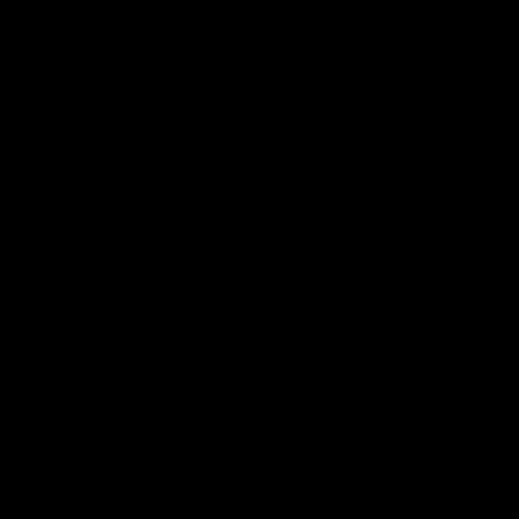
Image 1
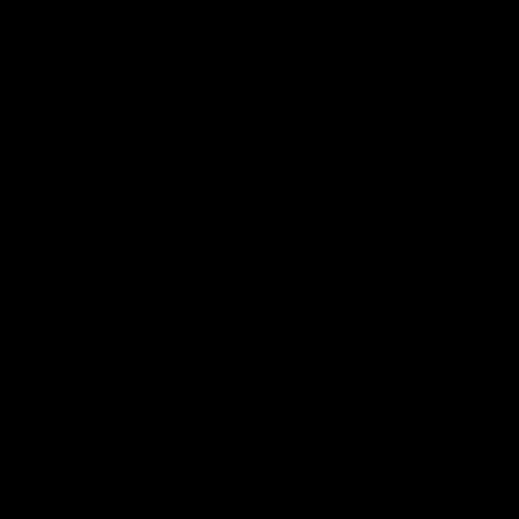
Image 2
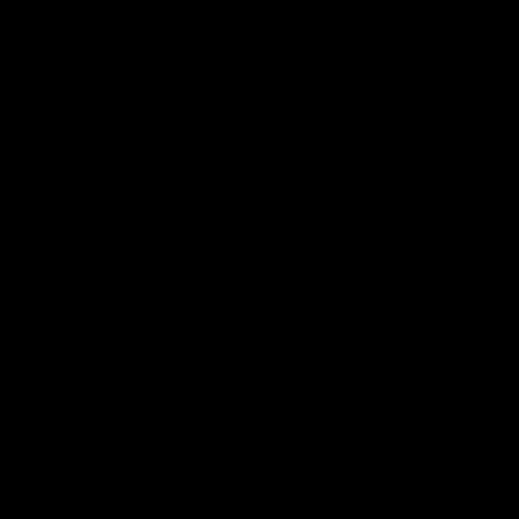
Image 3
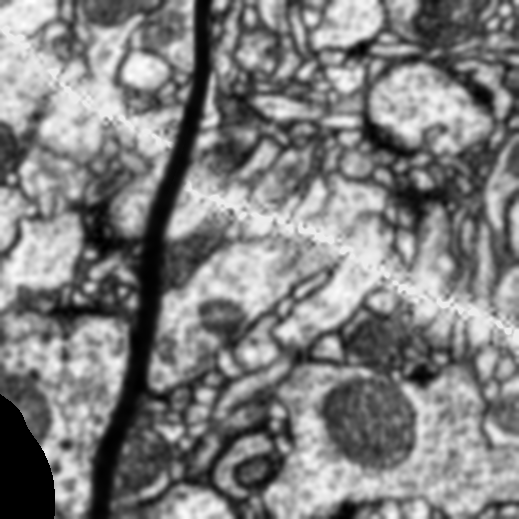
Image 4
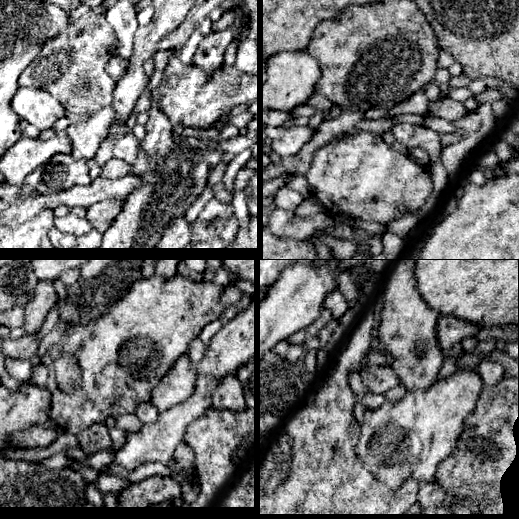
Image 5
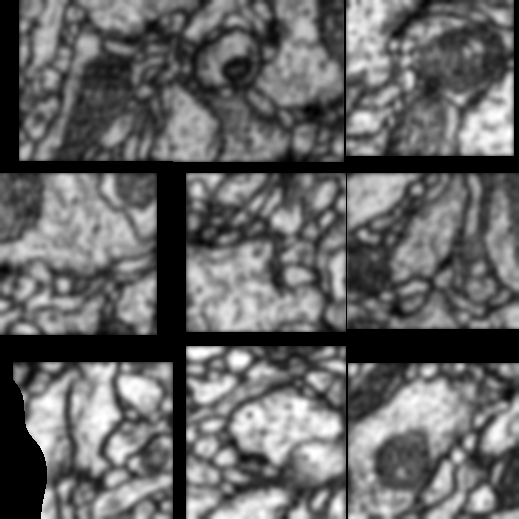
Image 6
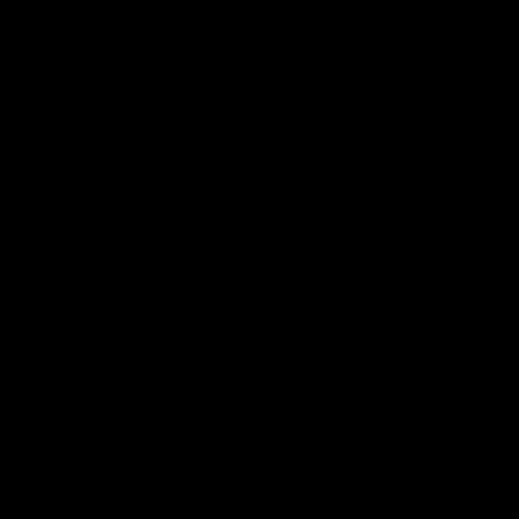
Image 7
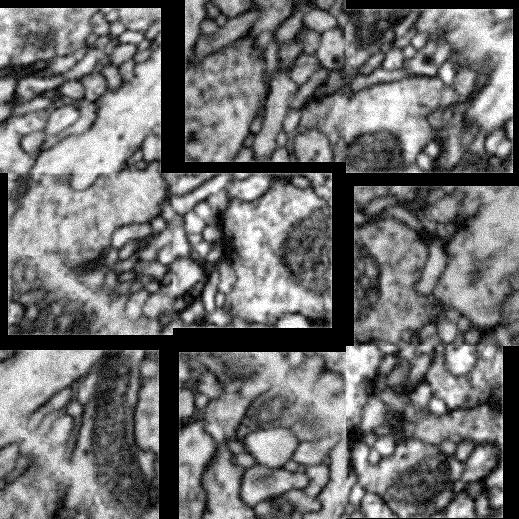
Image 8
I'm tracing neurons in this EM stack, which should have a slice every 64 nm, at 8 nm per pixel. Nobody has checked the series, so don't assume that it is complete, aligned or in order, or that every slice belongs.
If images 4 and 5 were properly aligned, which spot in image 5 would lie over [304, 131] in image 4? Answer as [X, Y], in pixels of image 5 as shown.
[234, 181]

